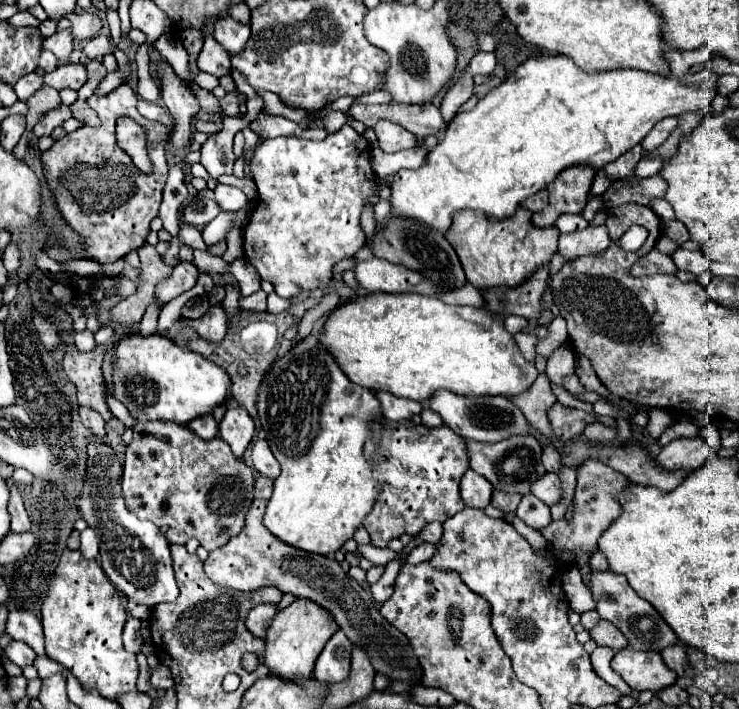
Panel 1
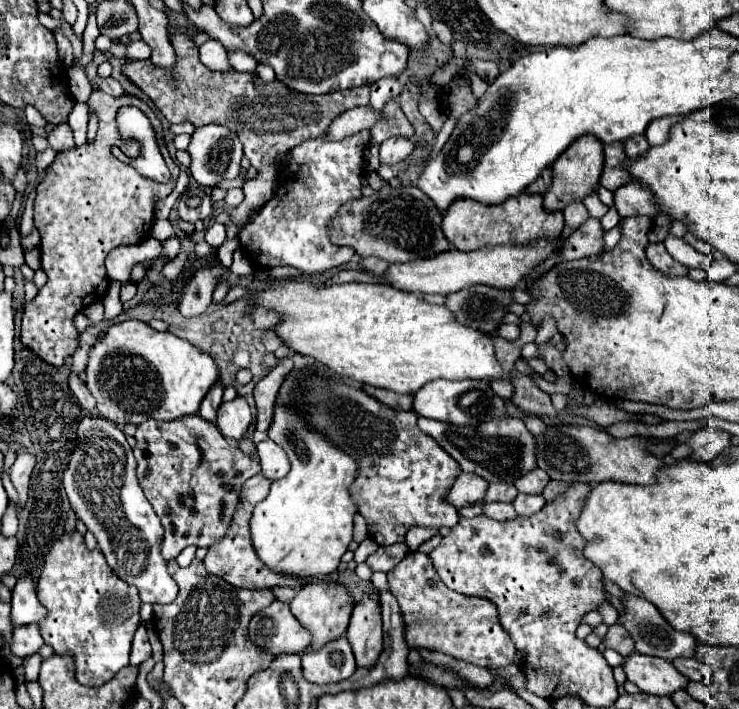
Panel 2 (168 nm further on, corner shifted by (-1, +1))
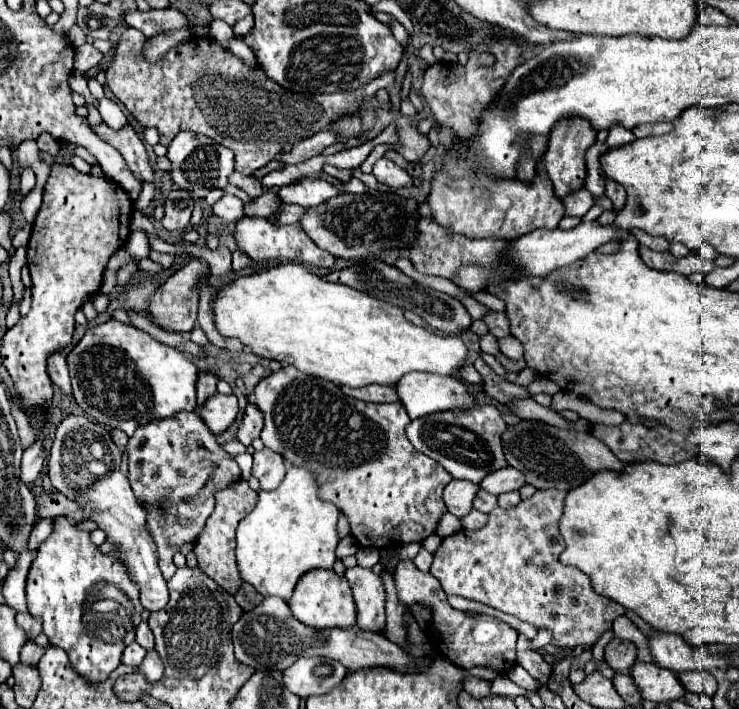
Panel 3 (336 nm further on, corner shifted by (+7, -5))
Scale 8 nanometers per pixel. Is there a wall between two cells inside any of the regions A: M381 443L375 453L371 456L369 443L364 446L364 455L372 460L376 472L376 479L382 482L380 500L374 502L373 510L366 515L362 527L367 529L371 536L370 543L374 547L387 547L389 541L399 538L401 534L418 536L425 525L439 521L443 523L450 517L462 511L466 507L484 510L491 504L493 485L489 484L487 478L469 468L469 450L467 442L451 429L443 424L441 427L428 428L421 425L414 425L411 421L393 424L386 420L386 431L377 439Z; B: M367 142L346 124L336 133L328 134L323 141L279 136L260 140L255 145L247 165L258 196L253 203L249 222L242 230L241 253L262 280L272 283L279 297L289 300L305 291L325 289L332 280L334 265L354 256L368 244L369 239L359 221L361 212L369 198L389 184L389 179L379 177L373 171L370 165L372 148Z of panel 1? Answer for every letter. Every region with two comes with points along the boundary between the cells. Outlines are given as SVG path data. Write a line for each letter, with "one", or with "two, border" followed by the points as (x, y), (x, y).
A: two, border (470, 468), (462, 475), (459, 481), (460, 499), (466, 505)
B: one

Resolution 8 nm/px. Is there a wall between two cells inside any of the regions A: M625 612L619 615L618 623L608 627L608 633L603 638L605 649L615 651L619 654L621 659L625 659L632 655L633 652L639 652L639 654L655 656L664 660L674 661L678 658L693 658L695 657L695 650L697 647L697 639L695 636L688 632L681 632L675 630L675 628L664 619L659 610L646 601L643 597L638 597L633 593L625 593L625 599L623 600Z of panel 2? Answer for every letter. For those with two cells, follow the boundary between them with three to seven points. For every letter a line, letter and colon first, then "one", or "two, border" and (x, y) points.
A: two, border (618, 623), (623, 626), (632, 638), (635, 650)

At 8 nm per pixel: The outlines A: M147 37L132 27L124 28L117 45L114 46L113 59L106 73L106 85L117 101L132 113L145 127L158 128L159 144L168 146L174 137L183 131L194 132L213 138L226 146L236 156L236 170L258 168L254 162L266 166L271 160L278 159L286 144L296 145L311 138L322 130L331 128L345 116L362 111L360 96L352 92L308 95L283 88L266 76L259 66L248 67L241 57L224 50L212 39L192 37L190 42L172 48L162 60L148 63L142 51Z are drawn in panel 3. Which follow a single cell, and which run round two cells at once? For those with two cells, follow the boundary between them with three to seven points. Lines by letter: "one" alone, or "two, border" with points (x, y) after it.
A: one

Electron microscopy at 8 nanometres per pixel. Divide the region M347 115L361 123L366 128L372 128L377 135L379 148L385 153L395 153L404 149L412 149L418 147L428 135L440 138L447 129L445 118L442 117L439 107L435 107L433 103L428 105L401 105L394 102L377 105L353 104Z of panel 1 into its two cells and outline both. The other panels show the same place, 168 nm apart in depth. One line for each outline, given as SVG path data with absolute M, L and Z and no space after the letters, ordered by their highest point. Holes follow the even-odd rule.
M394 102L377 105L353 104L347 115L361 123L366 128L372 128L374 122L380 118L388 118L402 125L423 141L428 135L440 138L447 129L445 118L442 117L439 107L433 103L428 105L401 105Z
M380 118L374 122L372 130L377 135L379 148L385 153L395 153L404 149L418 147L420 141L411 131L405 129L397 122Z

